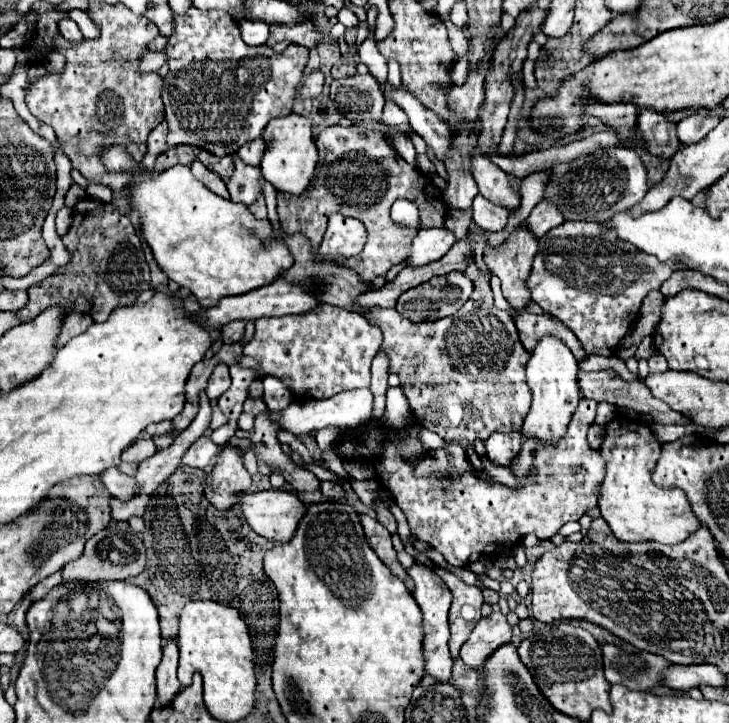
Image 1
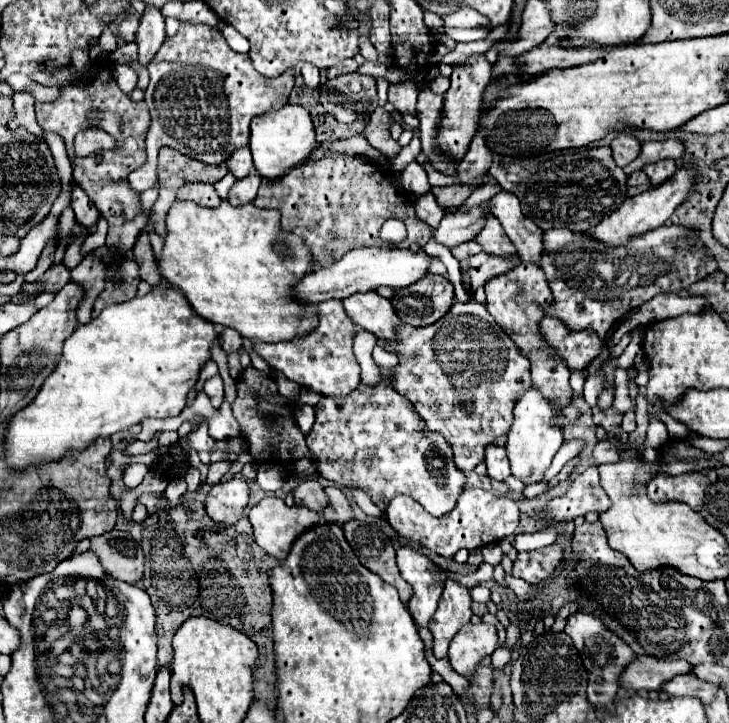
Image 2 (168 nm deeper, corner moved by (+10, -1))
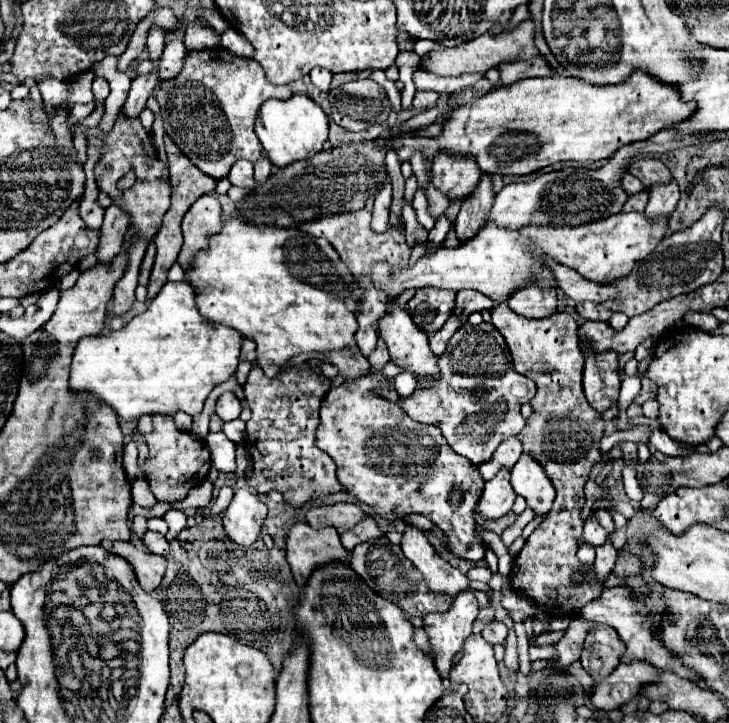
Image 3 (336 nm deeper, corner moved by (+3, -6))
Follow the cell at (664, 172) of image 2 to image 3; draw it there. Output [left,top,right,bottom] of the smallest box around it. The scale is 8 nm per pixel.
[644,180,680,216]

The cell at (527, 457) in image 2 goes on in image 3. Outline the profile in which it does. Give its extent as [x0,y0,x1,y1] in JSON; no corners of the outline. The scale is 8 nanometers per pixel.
[512,454,556,514]

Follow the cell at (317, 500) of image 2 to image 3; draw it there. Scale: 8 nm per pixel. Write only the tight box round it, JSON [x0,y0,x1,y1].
[306,502,366,530]

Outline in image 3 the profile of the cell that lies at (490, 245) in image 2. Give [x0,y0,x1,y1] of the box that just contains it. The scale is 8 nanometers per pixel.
[506,282,556,318]

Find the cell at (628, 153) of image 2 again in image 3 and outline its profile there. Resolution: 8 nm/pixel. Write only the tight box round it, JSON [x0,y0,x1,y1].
[628,158,672,188]

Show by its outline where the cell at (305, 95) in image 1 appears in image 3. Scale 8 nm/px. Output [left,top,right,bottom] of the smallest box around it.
[310,68,332,92]

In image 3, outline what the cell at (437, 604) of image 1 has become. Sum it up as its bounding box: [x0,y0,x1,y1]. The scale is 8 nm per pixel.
[400,526,470,598]

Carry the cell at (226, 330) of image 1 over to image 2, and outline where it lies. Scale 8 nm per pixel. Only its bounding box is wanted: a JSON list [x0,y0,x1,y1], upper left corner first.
[219,329,243,355]

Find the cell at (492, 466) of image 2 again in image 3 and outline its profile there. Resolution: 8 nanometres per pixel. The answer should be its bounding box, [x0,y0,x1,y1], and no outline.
[478,468,516,520]

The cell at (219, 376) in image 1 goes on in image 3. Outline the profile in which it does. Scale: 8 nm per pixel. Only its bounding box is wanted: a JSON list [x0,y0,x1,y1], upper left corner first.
[216,392,242,422]

